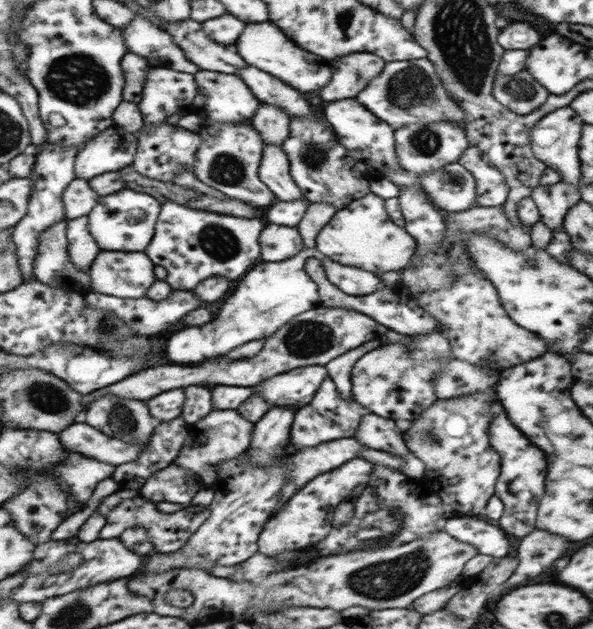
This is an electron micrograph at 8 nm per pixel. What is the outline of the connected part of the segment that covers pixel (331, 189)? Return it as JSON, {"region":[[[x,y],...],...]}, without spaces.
{"region":[[[308,115],[308,118],[291,118],[290,133],[283,141],[282,148],[289,161],[291,178],[310,203],[326,202],[339,210],[351,201],[370,193],[369,180],[354,168],[357,159],[315,115]]]}

